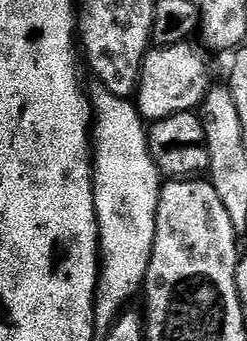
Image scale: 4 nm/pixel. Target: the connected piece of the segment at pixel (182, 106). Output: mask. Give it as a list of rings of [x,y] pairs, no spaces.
[[[190,41],[172,46],[160,46],[147,51],[143,72],[139,77],[137,105],[139,113],[148,123],[160,122],[186,110],[198,111],[213,85],[211,66],[207,63],[208,51],[202,45],[191,46]]]

